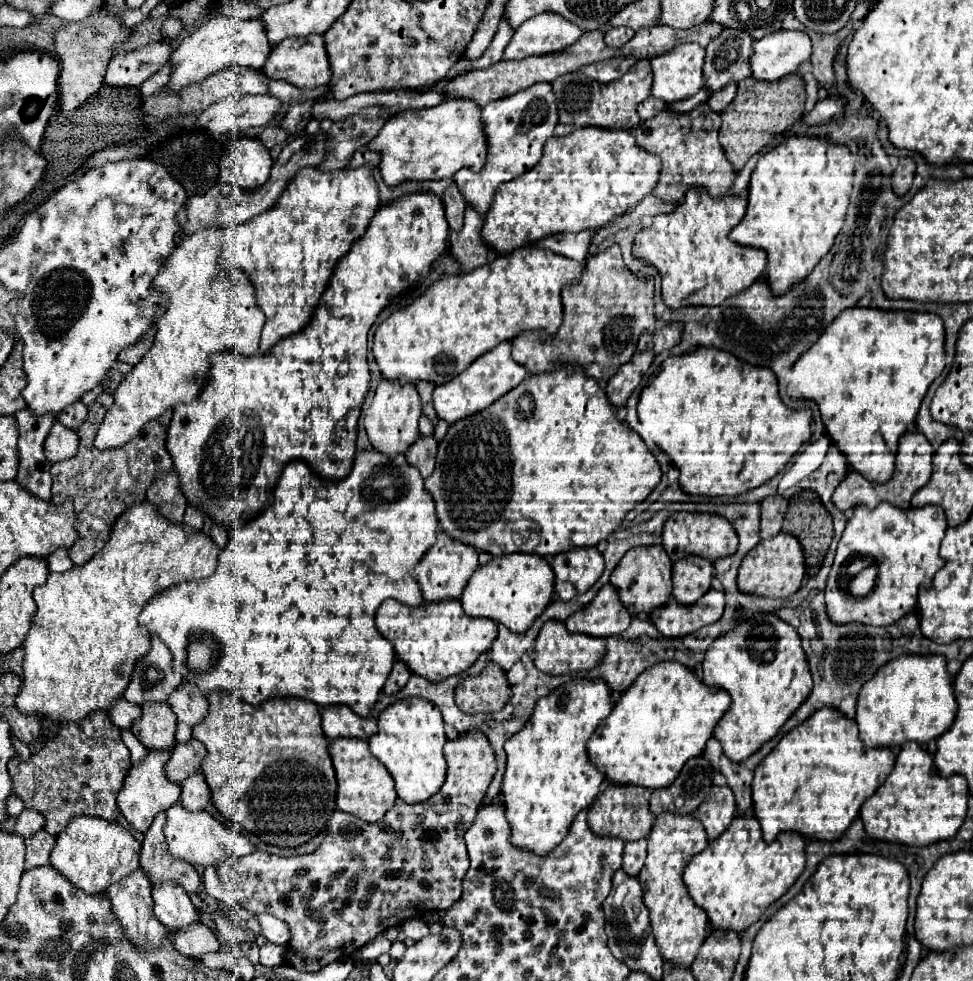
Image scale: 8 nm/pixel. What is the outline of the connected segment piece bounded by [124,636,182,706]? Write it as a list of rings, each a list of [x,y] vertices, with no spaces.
[[[152,636],[152,648],[134,664],[124,698],[140,706],[144,702],[166,702],[168,694],[180,684],[182,676],[172,672],[172,654],[158,636]]]

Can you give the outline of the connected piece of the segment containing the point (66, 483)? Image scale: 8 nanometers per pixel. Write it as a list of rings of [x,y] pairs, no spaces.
[[[102,392],[90,406],[88,406],[88,418],[78,428],[80,436],[80,448],[76,456],[70,460],[62,460],[52,464],[52,502],[62,504],[68,496],[74,500],[76,510],[76,530],[78,540],[70,548],[70,558],[74,566],[82,566],[88,562],[96,552],[102,550],[102,546],[108,540],[108,534],[112,530],[112,524],[116,516],[120,516],[126,508],[130,508],[134,502],[142,502],[146,498],[146,490],[152,484],[152,480],[168,472],[174,464],[166,450],[166,426],[162,426],[158,420],[150,420],[138,436],[134,436],[126,446],[112,448],[112,450],[98,450],[94,446],[94,436],[98,432],[100,422],[106,414],[106,392]]]

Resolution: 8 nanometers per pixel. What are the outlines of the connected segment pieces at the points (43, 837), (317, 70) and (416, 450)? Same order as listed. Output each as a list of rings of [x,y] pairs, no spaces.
[[[40,830],[36,836],[28,836],[26,840],[26,868],[36,868],[48,864],[50,850],[54,846],[54,836],[48,836],[48,832]]]
[[[288,36],[288,40],[272,48],[262,68],[262,74],[274,80],[288,80],[296,88],[316,88],[328,84],[332,78],[332,70],[328,68],[328,52],[324,52],[324,36],[306,36],[306,40],[300,40],[298,36]]]
[[[434,434],[430,436],[418,436],[416,444],[412,444],[412,448],[408,448],[406,458],[412,466],[416,466],[420,470],[420,474],[424,478],[428,478],[434,472],[434,464],[436,464],[436,452],[438,452],[438,440]]]

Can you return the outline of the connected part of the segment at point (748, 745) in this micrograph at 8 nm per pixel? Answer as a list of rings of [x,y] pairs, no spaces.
[[[760,610],[732,632],[716,638],[706,650],[702,670],[704,684],[720,686],[732,696],[732,704],[720,718],[714,738],[722,742],[724,754],[734,762],[746,760],[756,748],[774,738],[812,690],[812,674],[800,636],[776,612]]]

